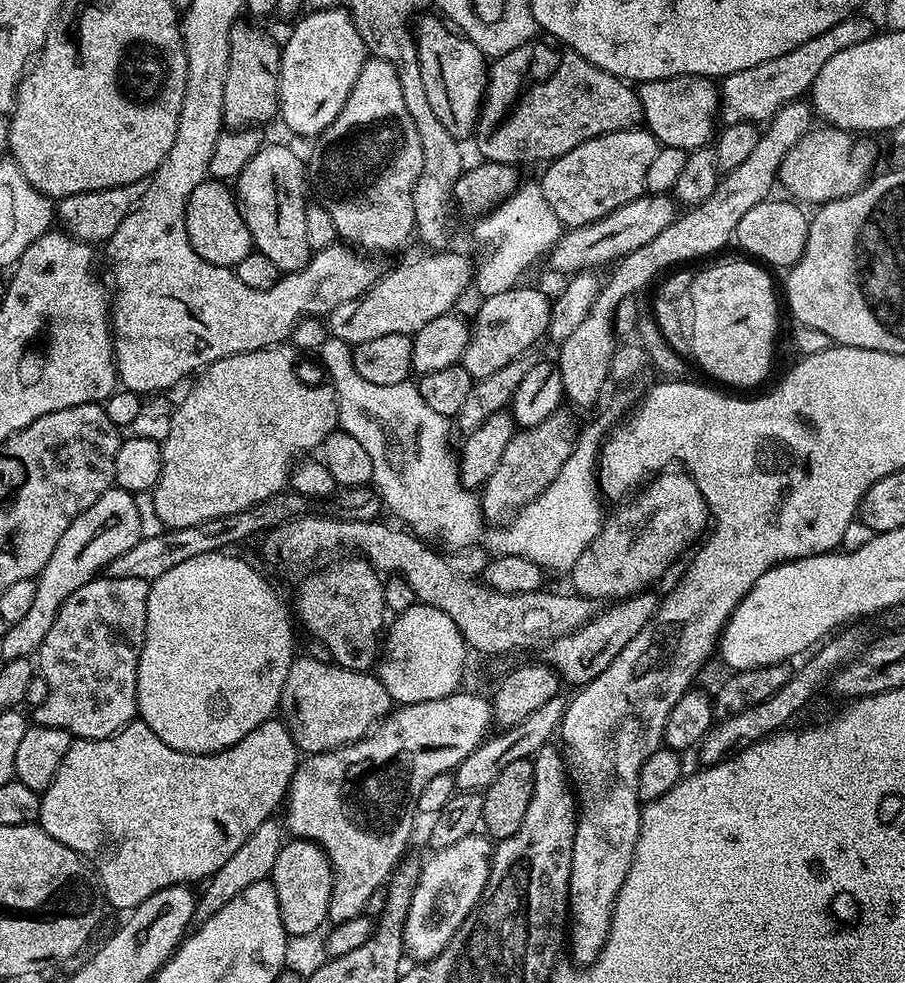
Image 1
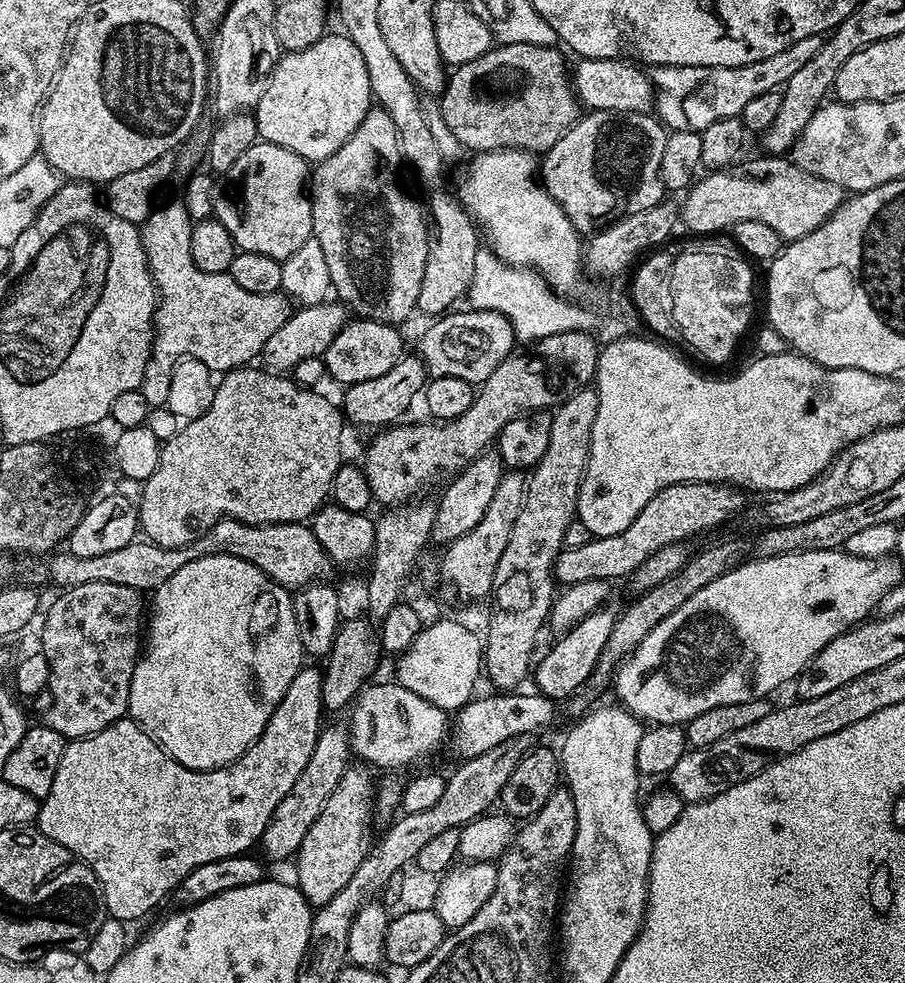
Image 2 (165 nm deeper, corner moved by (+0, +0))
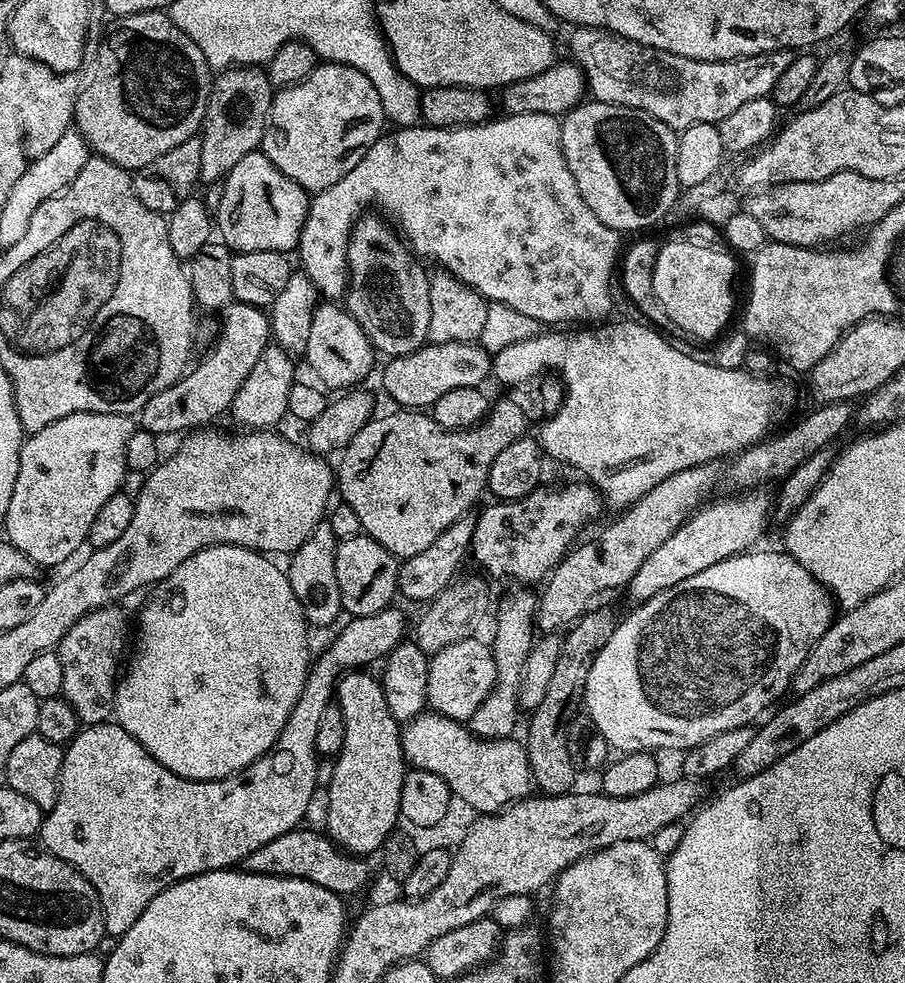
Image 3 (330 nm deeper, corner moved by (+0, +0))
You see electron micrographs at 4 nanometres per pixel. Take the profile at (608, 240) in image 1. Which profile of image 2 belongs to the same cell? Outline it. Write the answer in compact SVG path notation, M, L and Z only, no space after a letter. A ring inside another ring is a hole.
M760 154L757 160L748 160L745 164L736 162L727 170L712 170L708 177L697 179L692 187L687 189L682 203L679 205L679 223L692 232L720 232L731 230L738 222L762 222L777 232L781 241L791 242L818 230L822 222L838 210L838 206L846 199L844 189L834 182L826 182L826 178L818 178L814 174L806 174L791 159L780 154Z

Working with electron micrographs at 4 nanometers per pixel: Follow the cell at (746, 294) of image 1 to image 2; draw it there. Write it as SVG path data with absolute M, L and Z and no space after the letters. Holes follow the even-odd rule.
M681 251L670 270L670 295L674 298L674 322L679 339L684 339L702 359L712 364L724 364L735 354L752 320L753 265L736 256L724 252Z

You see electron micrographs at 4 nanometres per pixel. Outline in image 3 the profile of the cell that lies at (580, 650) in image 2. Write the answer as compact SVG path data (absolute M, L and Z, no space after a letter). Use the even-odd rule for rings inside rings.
M748 490L743 494L732 495L736 496L716 500L713 504L705 503L699 510L692 512L681 528L674 530L674 534L670 534L670 538L666 538L666 542L662 542L662 546L658 546L658 550L654 550L654 554L650 554L650 558L646 558L642 566L638 566L638 572L626 585L626 593L628 592L632 602L643 602L654 598L654 594L670 586L678 586L678 582L686 582L686 578L694 578L694 574L702 574L702 570L707 570L709 566L714 566L731 556L739 556L740 553L749 551L755 545L752 543L763 534L764 527L768 524L770 500L768 504L768 496L764 490Z

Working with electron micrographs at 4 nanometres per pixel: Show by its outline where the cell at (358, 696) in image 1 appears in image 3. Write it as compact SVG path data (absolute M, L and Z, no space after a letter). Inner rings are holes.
M425 710L403 725L400 741L405 761L411 767L430 770L430 774L438 774L438 778L442 778L442 782L446 782L446 786L452 791L453 797L459 803L461 800L466 807L473 808L473 813L495 814L503 812L508 805L533 795L534 785L528 761L528 749L521 741L519 744L516 738L482 740L475 736L461 721L451 720L438 715L437 712Z

